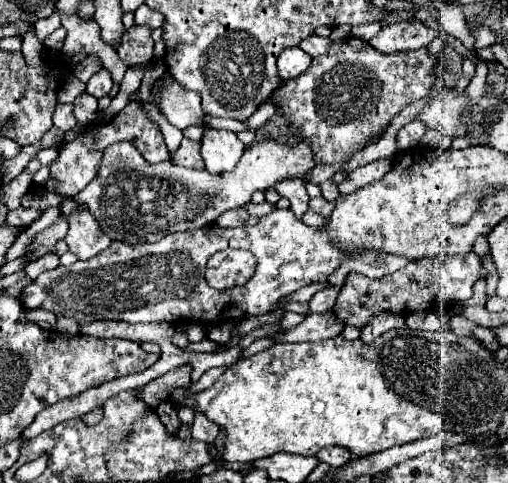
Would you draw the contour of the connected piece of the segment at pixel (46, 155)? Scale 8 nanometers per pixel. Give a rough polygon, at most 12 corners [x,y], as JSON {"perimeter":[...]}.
{"perimeter":[[47,147],[35,155],[41,165],[51,167],[59,151]]}

